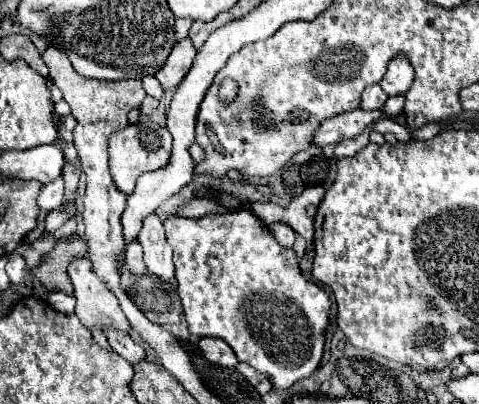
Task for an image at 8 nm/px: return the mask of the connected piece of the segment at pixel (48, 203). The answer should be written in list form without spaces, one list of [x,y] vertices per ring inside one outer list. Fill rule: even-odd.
[[[62,177],[44,185],[44,189],[38,195],[38,205],[42,211],[58,209],[62,205],[62,201],[64,201],[64,179]]]

